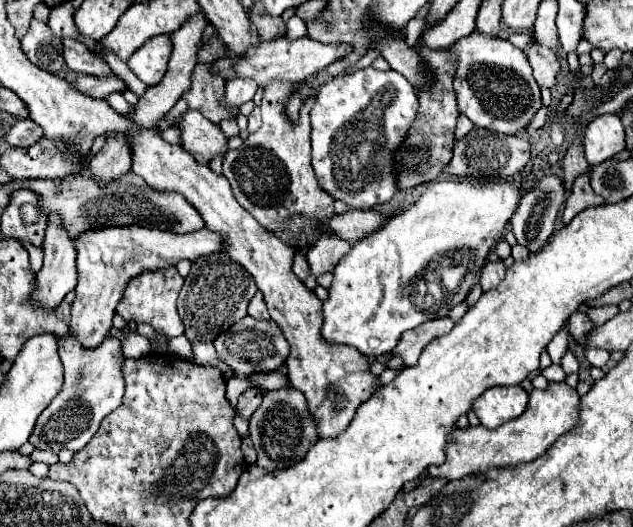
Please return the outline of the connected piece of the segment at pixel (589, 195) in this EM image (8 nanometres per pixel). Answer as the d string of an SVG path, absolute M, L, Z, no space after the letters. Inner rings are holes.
M580 175L574 181L574 187L570 191L570 197L566 199L566 205L564 205L564 211L562 211L562 221L564 223L570 223L580 211L584 211L588 207L602 205L602 203L604 203L604 199L600 195L596 195L594 189L590 187L588 175Z

